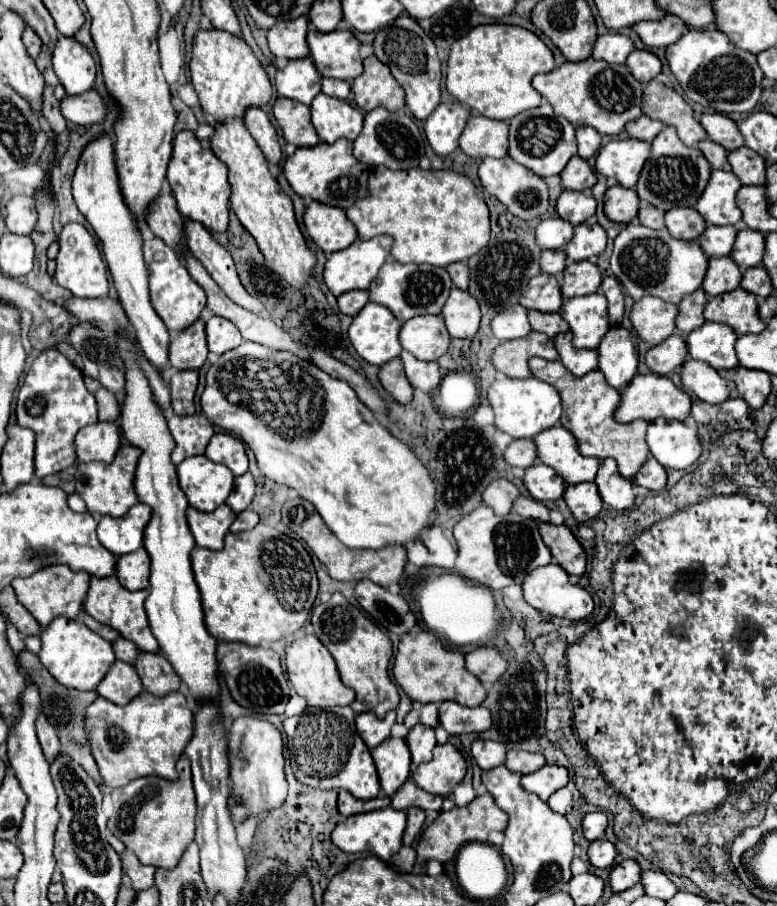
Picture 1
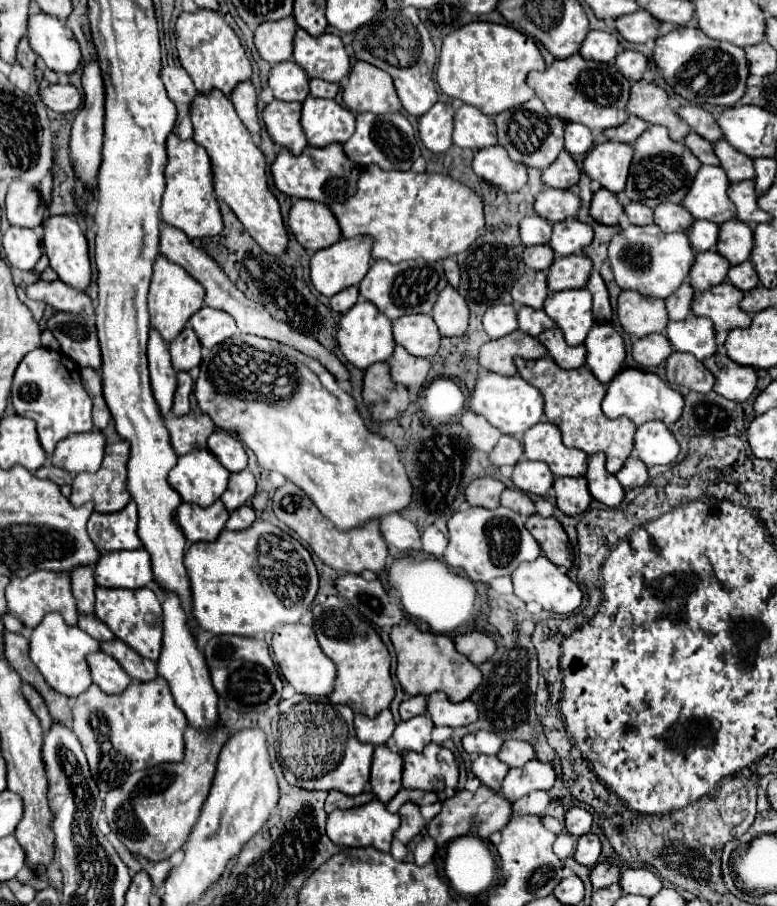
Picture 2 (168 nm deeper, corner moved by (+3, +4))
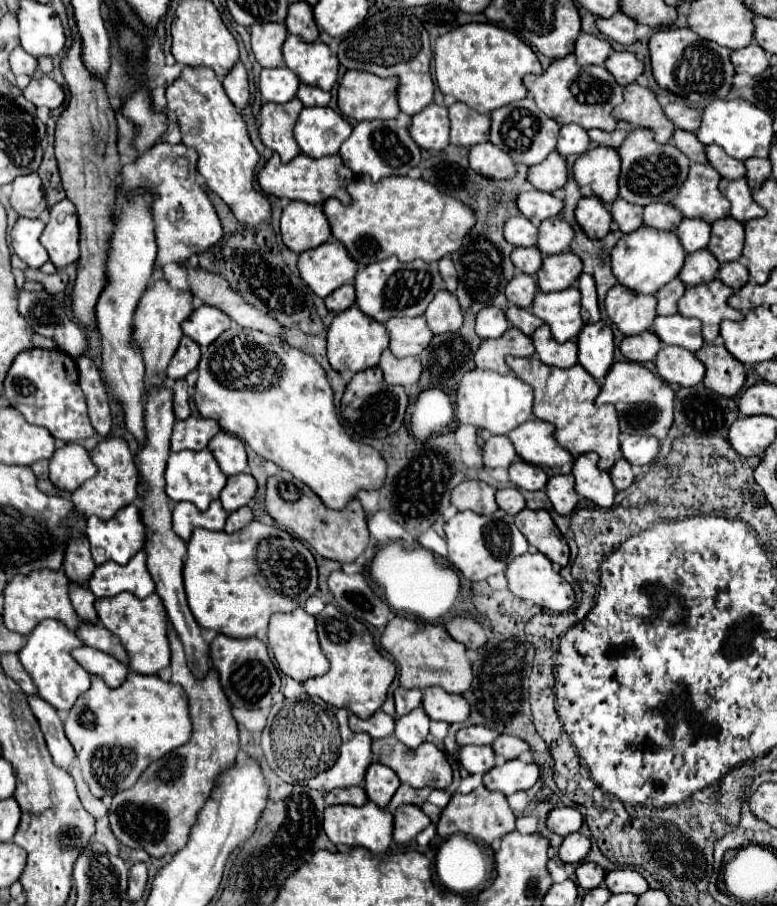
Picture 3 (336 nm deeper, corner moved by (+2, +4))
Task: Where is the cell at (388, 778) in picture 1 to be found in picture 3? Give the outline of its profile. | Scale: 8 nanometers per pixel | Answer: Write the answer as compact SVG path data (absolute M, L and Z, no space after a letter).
M374 761L368 767L364 789L368 793L368 799L374 801L378 807L384 809L390 803L398 787L400 787L400 779L394 771L390 771L390 767L384 767L380 761Z

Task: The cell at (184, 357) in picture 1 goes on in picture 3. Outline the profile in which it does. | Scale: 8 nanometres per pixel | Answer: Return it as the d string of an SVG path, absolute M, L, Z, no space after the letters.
M182 337L180 347L176 349L168 369L166 369L166 377L176 381L176 379L184 379L192 369L196 369L200 361L200 347L198 343L194 343L190 337Z

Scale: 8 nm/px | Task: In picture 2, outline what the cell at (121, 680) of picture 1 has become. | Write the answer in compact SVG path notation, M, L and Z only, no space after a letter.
M95 651L93 655L87 655L91 679L95 685L99 685L105 693L123 693L127 685L133 681L123 667L107 653Z

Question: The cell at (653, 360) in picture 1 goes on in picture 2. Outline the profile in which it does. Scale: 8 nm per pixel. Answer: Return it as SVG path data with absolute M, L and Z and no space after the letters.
M653 333L653 335L633 341L633 349L631 349L633 359L641 367L655 367L655 365L665 363L669 353L673 353L673 347L663 333Z

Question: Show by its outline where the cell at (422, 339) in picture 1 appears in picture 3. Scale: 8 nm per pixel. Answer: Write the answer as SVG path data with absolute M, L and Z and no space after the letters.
M410 317L410 319L390 319L386 323L390 331L390 351L396 357L416 357L420 355L432 341L432 331L426 323L426 317Z

